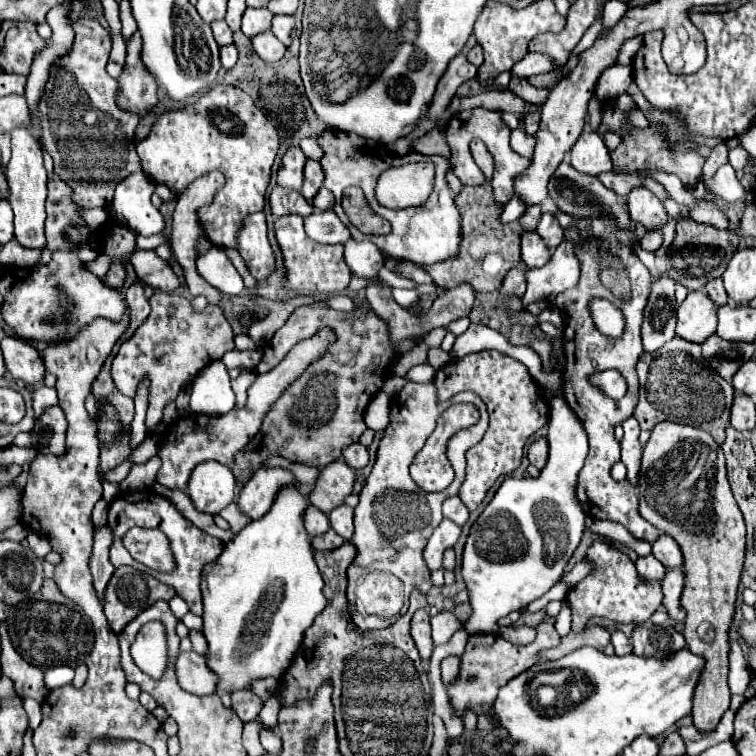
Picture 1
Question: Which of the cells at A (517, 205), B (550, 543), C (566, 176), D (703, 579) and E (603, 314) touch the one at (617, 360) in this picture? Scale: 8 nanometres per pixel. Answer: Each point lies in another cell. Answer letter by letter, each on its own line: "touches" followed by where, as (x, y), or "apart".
A: apart
B: touches (585, 457)
C: touches (610, 221)
D: touches (642, 516)
E: touches (595, 323)

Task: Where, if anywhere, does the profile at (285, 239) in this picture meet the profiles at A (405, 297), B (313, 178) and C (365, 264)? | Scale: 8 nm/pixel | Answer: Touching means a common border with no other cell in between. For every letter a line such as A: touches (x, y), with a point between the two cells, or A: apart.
A: apart
B: apart
C: touches (345, 261)

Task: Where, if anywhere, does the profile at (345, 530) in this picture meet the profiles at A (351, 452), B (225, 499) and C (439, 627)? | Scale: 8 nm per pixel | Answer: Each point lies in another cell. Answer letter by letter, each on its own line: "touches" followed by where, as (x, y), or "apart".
A: apart
B: apart
C: apart

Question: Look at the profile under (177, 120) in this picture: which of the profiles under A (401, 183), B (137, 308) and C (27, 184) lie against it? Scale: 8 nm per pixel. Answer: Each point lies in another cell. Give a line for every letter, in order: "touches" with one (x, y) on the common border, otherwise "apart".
A: apart
B: apart
C: apart

